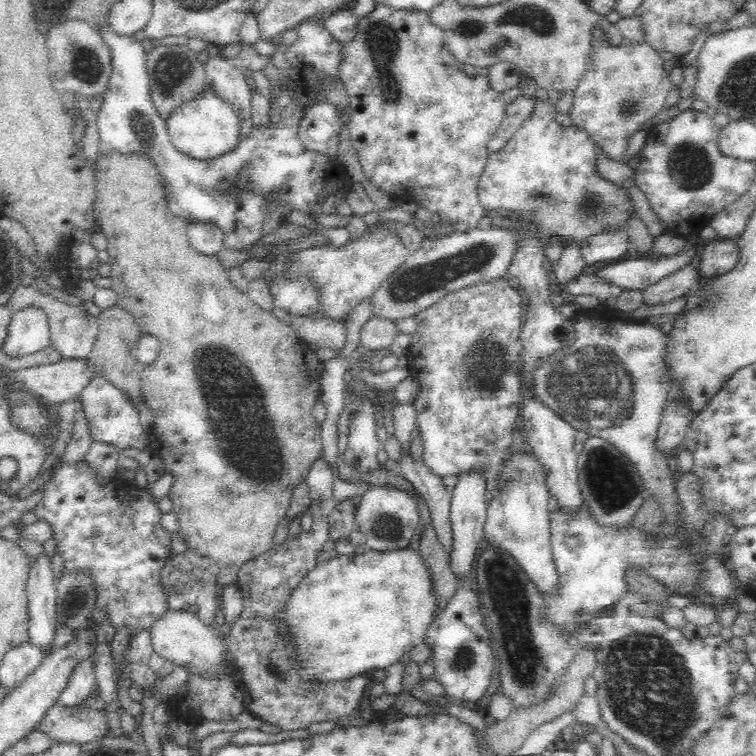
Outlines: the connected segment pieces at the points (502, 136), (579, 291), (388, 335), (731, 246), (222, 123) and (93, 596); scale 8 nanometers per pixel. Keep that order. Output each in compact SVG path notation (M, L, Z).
M518 95L512 104L507 104L504 120L499 126L493 138L488 142L487 148L490 152L500 150L506 145L506 142L514 136L514 132L530 116L534 106L531 97Z
M585 271L575 282L568 287L560 287L560 290L576 296L592 296L596 300L601 300L602 304L607 303L612 298L620 296L623 289L618 284L607 282L595 271Z
M372 316L361 327L360 347L364 350L386 350L398 334L394 321Z
M712 240L705 243L700 262L695 270L699 280L710 280L730 270L737 261L737 248L733 240Z
M205 84L202 92L192 100L179 104L166 119L172 145L194 158L212 158L234 150L241 137L239 118L231 104L223 99L212 85Z
M62 569L57 574L55 591L56 630L66 626L76 635L93 624L100 588L90 569Z

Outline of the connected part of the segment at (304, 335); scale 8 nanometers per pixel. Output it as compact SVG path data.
M291 315L287 325L305 343L311 346L324 345L336 350L346 344L346 328L343 321L328 316Z

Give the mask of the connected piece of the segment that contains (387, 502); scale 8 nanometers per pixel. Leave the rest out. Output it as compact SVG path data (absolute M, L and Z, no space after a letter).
M374 485L358 498L355 518L367 547L388 552L409 547L419 526L420 514L416 502L405 491L399 490L396 486Z

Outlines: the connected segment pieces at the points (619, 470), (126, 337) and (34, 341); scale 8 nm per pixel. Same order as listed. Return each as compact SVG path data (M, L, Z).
M598 435L589 436L577 454L577 478L592 521L612 530L632 527L634 516L650 496L634 464L614 444Z
M117 304L102 309L98 316L98 323L100 326L98 326L96 342L88 356L91 368L98 376L113 382L118 389L130 394L134 405L137 406L141 392L141 374L144 372L145 365L136 358L135 350L143 332L138 328L134 317Z
M26 304L13 312L8 326L8 336L1 352L10 357L34 354L52 344L50 323L42 307Z

